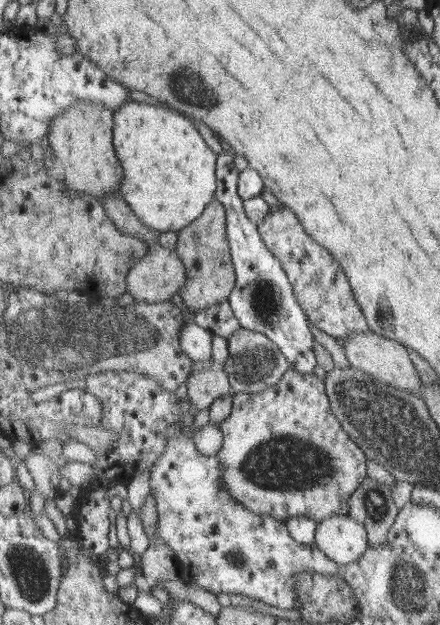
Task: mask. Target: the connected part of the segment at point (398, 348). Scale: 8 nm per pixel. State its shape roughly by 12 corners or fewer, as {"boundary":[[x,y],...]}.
{"boundary":[[373,331],[343,346],[352,366],[421,394],[407,346]]}

